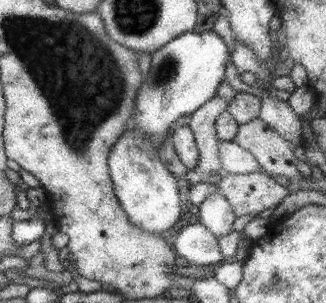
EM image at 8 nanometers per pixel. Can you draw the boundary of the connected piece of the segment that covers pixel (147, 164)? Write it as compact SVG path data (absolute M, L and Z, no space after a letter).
M135 128L125 130L122 136L113 144L110 149L109 157L106 160L109 176L113 186L113 194L117 198L121 210L125 212L129 222L145 232L160 234L168 228L173 229L181 220L181 210L179 209L179 180L176 175L167 171L165 166L159 161L157 149L142 138L141 132Z

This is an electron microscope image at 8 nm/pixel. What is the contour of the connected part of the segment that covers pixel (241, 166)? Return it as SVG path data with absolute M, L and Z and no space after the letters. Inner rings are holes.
M232 141L218 142L218 157L222 169L228 173L228 176L242 176L258 170L253 155Z

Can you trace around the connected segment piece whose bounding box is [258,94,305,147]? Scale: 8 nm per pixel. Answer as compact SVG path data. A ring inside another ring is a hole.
M266 94L260 99L258 118L292 146L303 146L305 143L301 138L301 123L299 117L289 107L289 103Z

